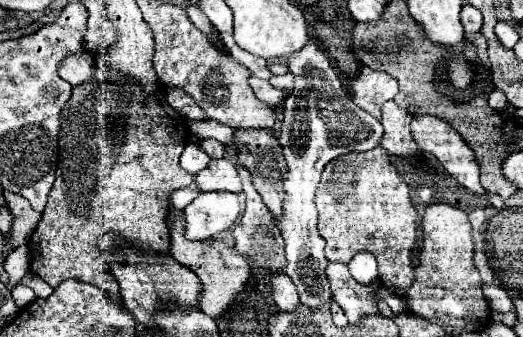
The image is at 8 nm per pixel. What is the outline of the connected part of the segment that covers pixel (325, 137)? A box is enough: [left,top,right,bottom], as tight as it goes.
[273,42,383,306]

